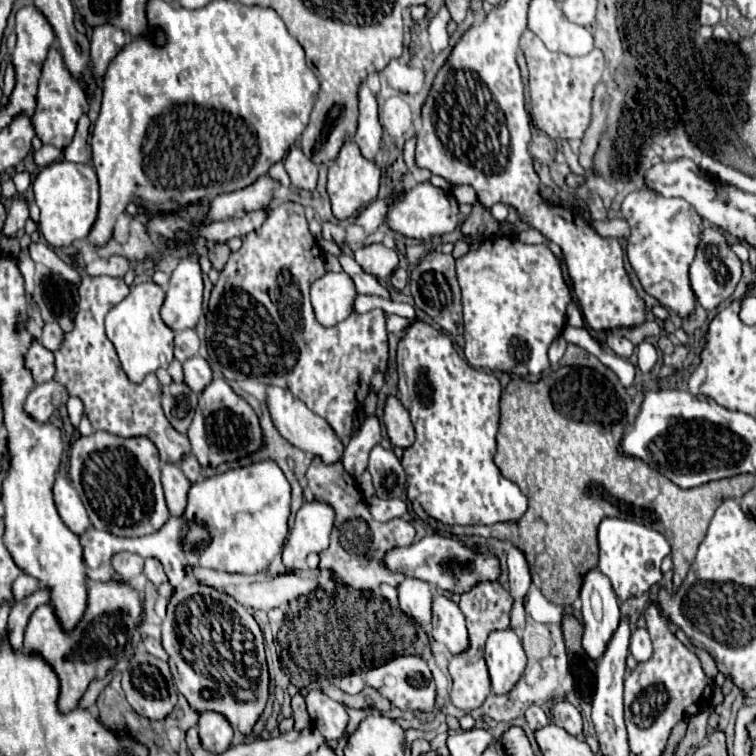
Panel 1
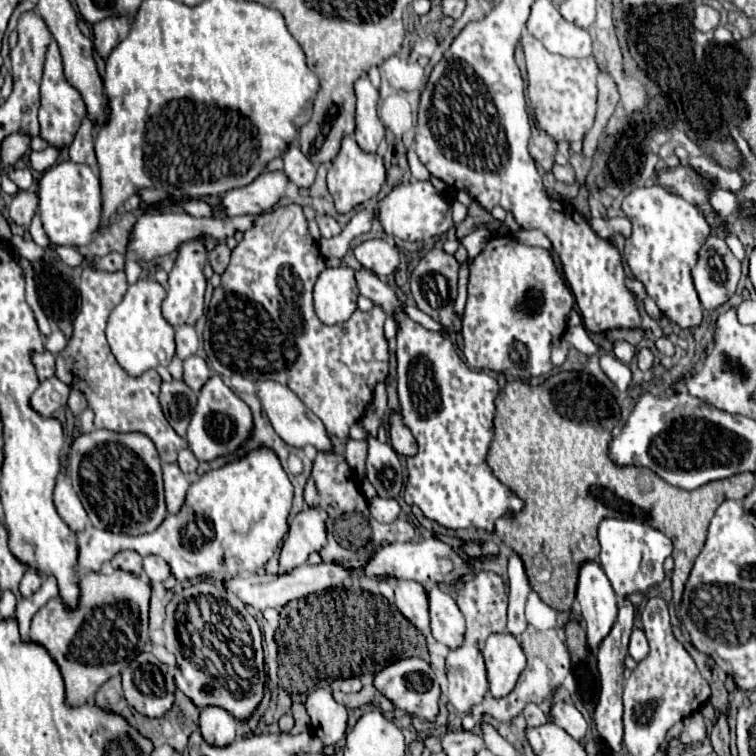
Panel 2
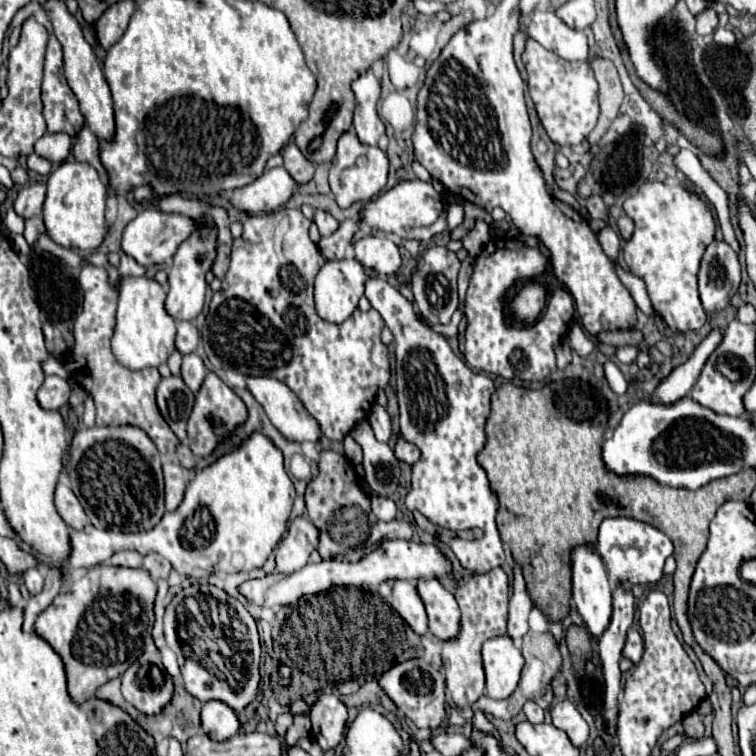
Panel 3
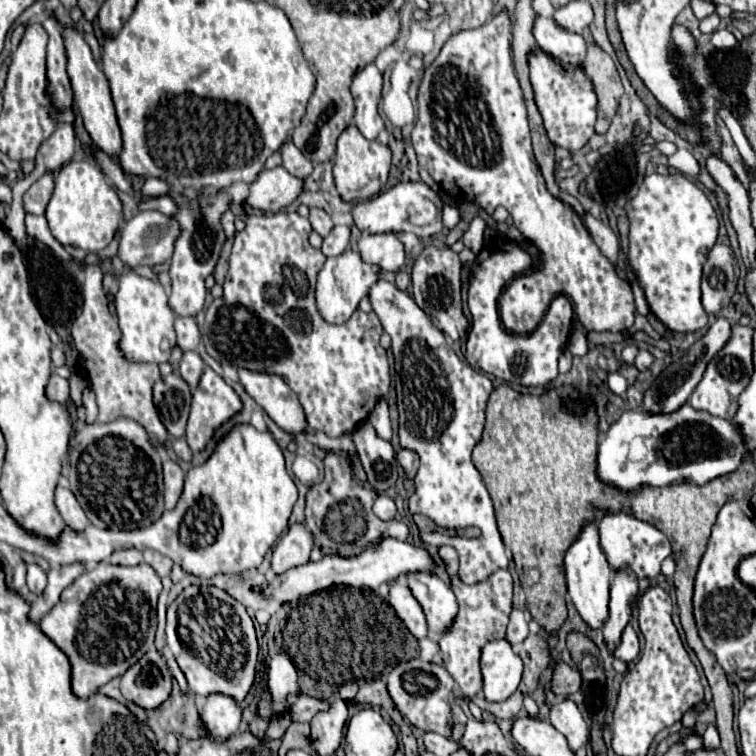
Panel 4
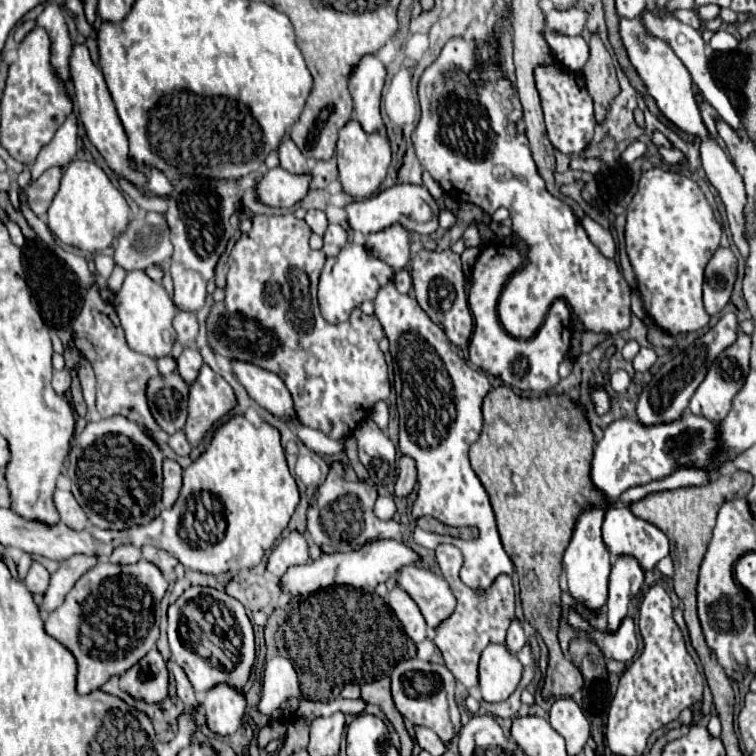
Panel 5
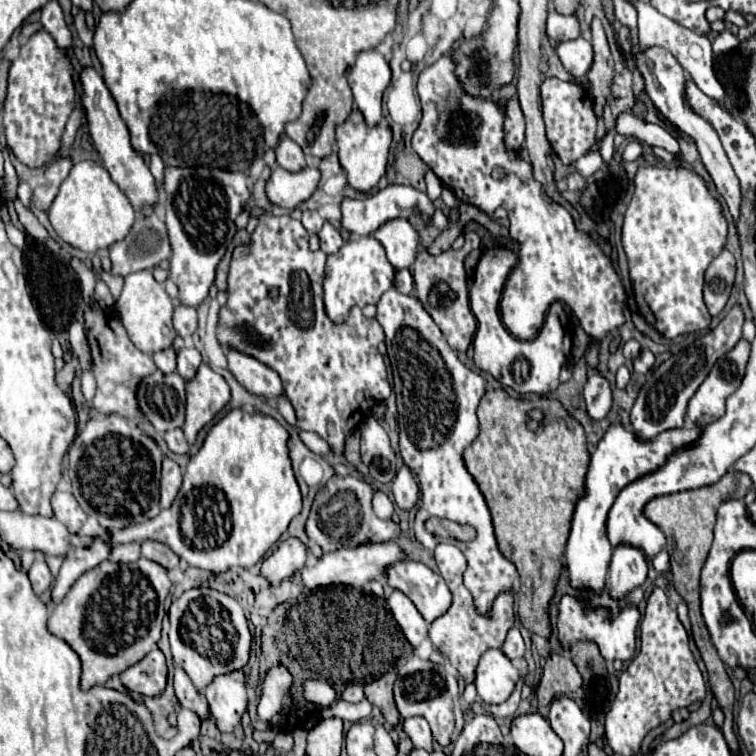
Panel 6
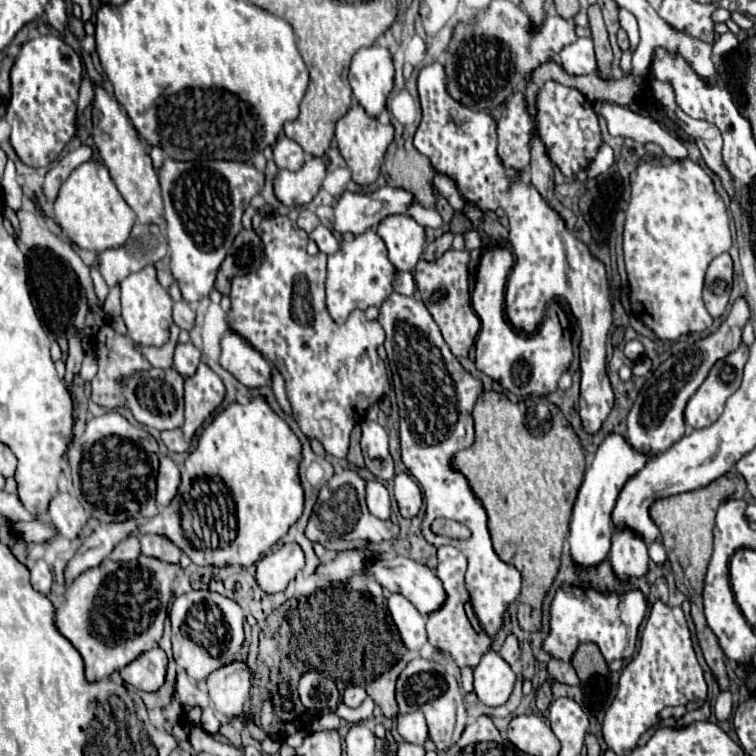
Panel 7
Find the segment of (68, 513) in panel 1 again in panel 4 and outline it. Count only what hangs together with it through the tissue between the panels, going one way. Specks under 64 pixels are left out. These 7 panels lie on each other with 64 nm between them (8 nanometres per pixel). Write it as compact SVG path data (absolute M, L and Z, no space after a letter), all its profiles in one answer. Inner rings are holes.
M58 486L56 488L56 508L58 512L62 514L64 522L72 528L72 530L84 530L86 524L88 524L88 518L84 514L84 510L80 508L76 496L68 490L68 488L62 488Z

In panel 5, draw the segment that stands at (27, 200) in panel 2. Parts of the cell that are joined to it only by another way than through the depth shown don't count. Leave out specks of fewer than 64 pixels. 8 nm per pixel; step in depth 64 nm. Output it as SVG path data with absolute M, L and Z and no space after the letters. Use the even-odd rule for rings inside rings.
M48 168L36 182L30 184L26 196L28 196L30 208L32 208L32 212L36 216L44 216L46 214L54 194L58 192L60 178L62 178L62 170L60 168Z

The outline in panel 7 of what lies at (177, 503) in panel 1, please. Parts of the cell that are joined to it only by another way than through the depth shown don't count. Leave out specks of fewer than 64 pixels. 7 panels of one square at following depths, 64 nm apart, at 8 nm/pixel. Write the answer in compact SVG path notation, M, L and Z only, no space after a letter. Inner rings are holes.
M160 458L160 472L158 472L158 490L156 490L156 502L160 506L168 506L172 498L176 496L180 486L180 470L178 466L168 458Z

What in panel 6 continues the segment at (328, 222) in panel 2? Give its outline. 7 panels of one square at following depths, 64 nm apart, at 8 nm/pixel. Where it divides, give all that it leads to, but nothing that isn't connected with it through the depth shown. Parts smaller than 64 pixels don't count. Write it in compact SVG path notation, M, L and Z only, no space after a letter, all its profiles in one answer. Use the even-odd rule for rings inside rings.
M304 210L302 224L304 224L304 228L306 228L310 234L316 234L316 232L320 232L320 228L322 228L322 224L324 224L324 218L318 214L318 210Z

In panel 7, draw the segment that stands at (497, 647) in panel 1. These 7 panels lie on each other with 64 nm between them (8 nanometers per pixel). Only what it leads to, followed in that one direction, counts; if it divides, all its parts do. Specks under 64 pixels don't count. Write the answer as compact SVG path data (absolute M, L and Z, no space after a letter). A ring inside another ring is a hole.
M488 650L474 668L474 692L486 706L502 706L512 694L516 674L494 650Z

